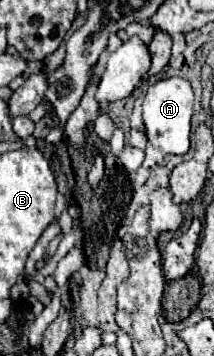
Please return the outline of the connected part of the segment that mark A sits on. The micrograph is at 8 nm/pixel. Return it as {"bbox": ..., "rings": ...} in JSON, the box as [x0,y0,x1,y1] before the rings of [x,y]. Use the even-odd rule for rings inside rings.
{"bbox":[144,77,194,155],"rings":[[[168,77],[152,83],[144,97],[144,131],[148,141],[172,155],[184,155],[190,149],[190,119],[192,119],[192,103],[194,93],[186,79],[182,77]]]}

